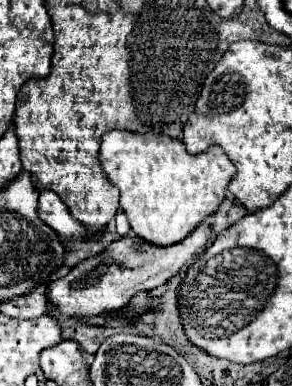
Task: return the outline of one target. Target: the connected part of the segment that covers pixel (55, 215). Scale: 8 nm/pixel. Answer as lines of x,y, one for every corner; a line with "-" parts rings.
38,181
36,183
36,189
38,189
38,215
40,219
50,225
58,235
64,235
64,237
72,237
76,231
84,229
80,223
76,223
72,219
72,215
68,213
66,205
62,203
62,199
54,193
54,191
48,191
48,189
42,189

